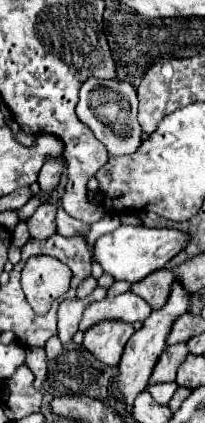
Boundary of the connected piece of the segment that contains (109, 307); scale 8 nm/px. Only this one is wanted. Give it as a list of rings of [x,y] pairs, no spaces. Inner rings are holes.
[[[126,291],[114,299],[102,299],[102,301],[90,303],[82,315],[80,331],[86,331],[88,327],[92,327],[102,319],[122,319],[126,323],[146,321],[150,313],[152,313],[152,307],[142,297],[134,295],[132,291]]]

